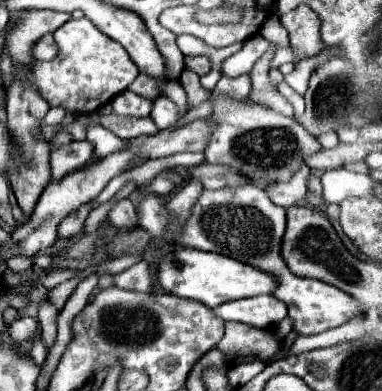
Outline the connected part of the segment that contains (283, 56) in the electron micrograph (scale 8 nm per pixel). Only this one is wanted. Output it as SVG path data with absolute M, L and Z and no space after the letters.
M282 48L276 52L276 56L270 60L270 68L280 68L284 62L296 62L294 54L292 54L292 48Z

